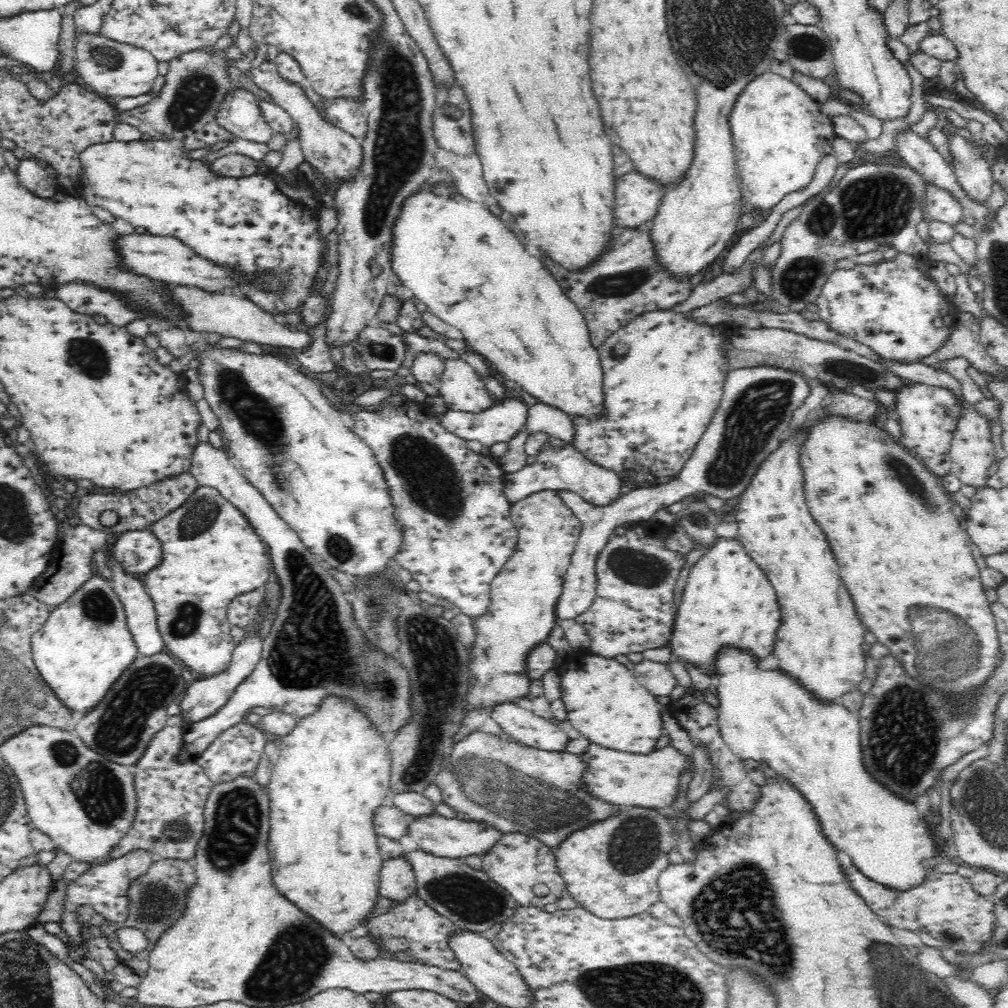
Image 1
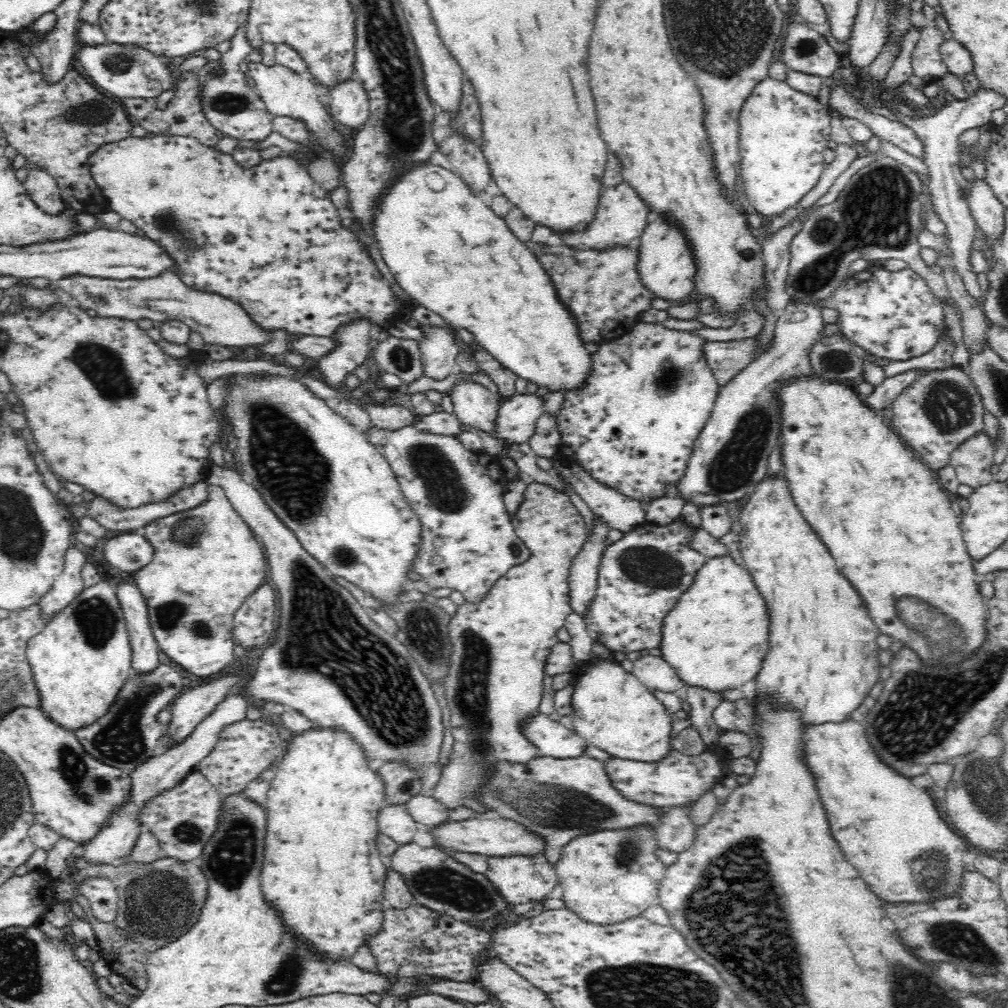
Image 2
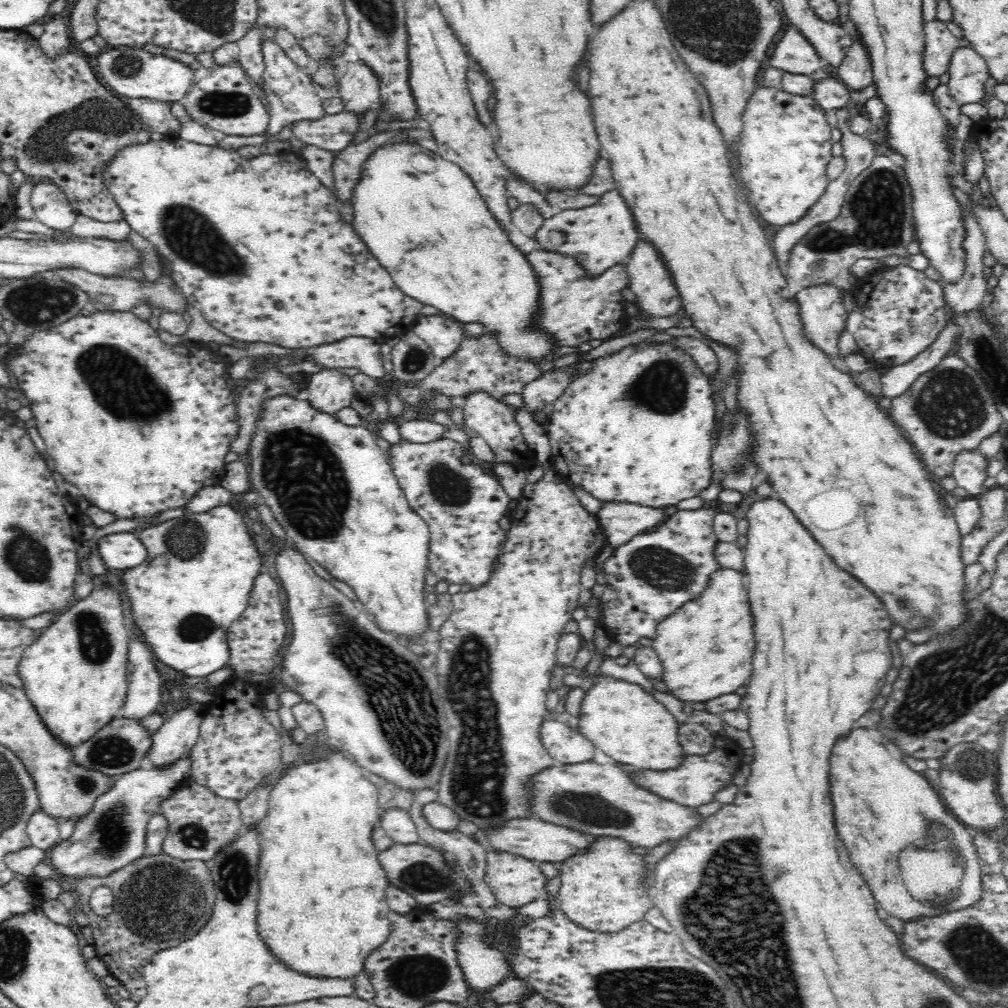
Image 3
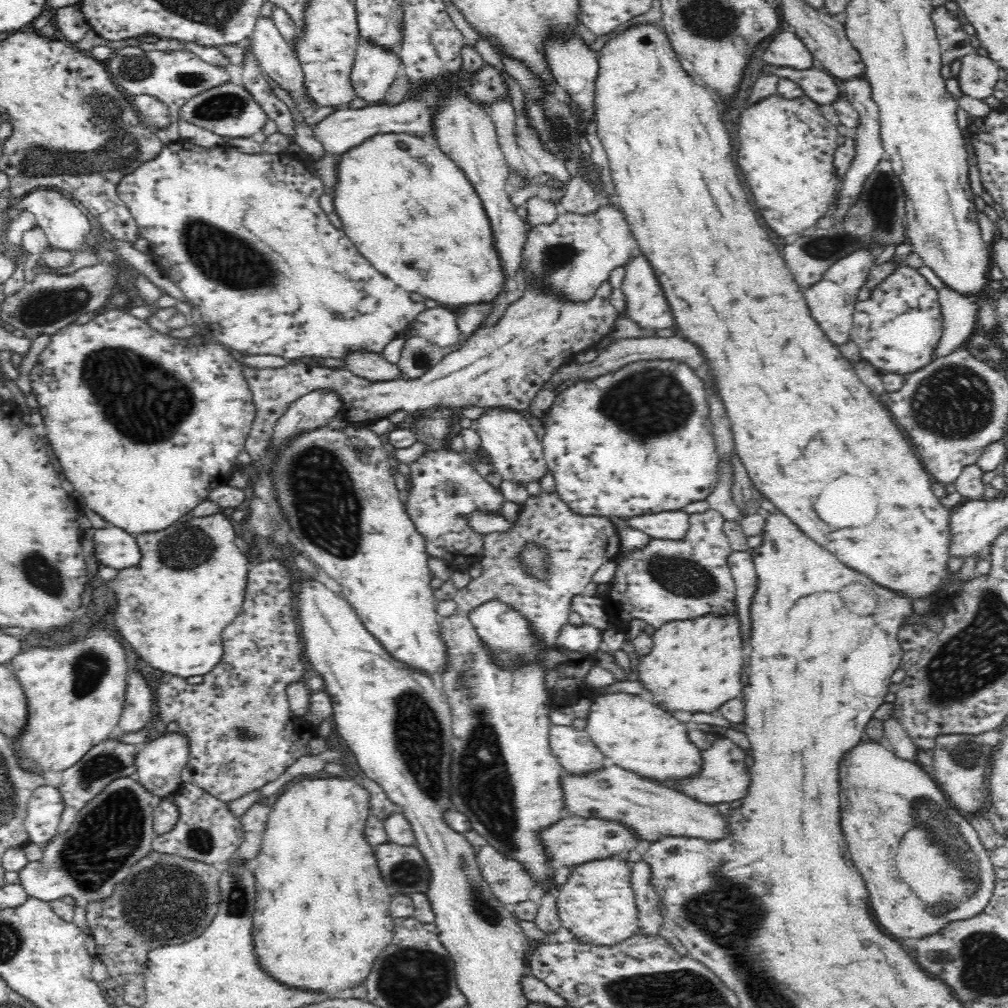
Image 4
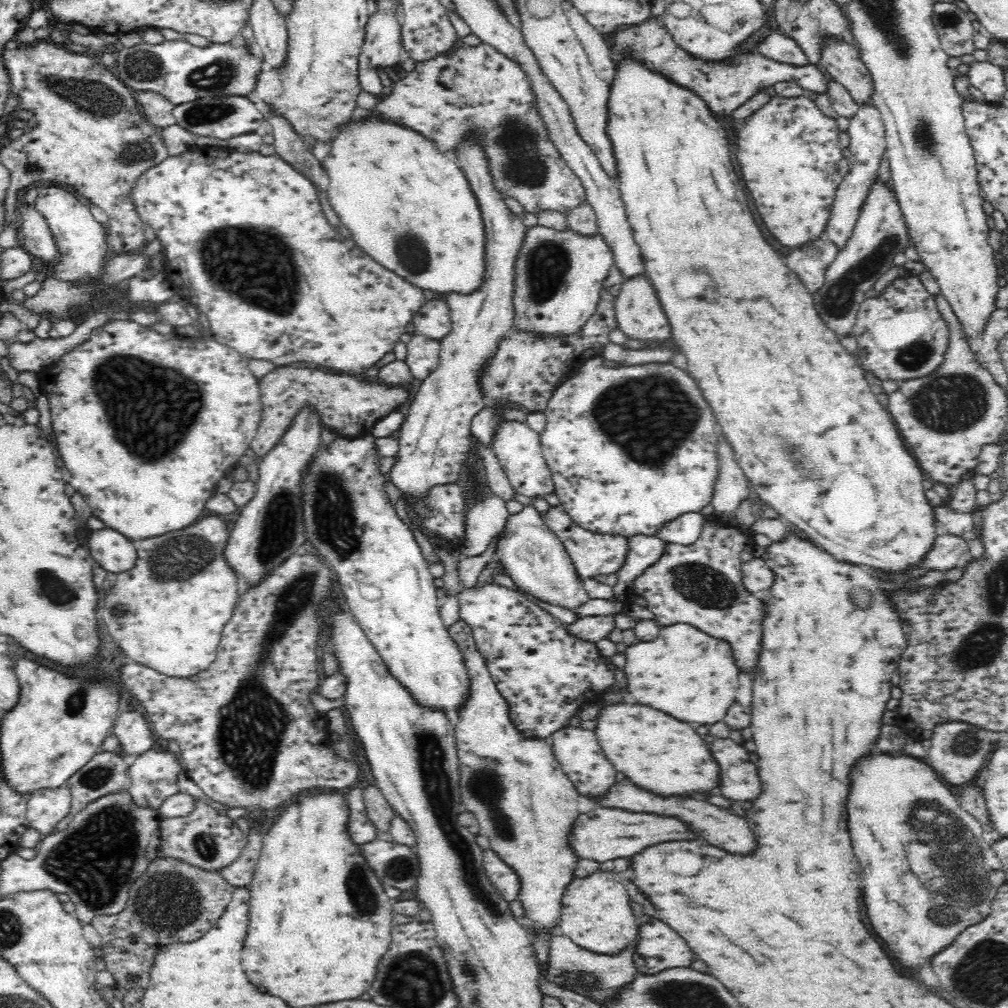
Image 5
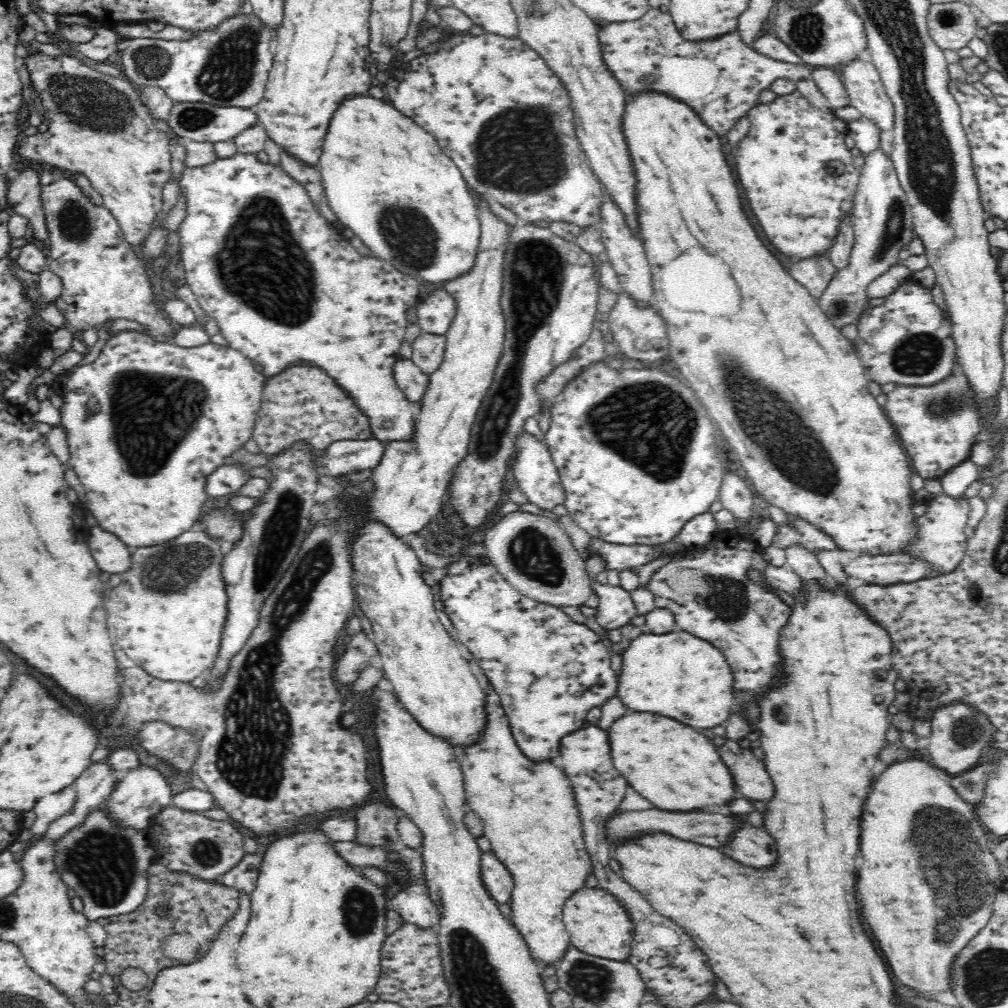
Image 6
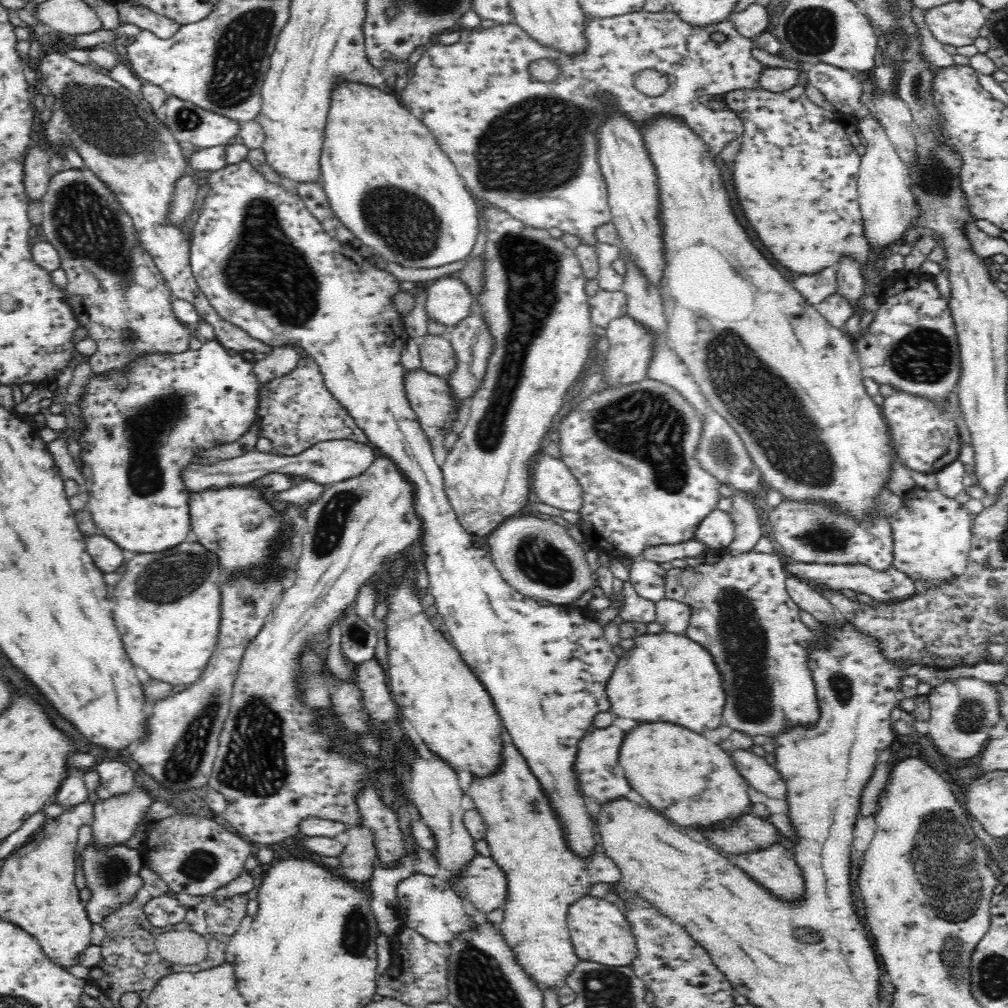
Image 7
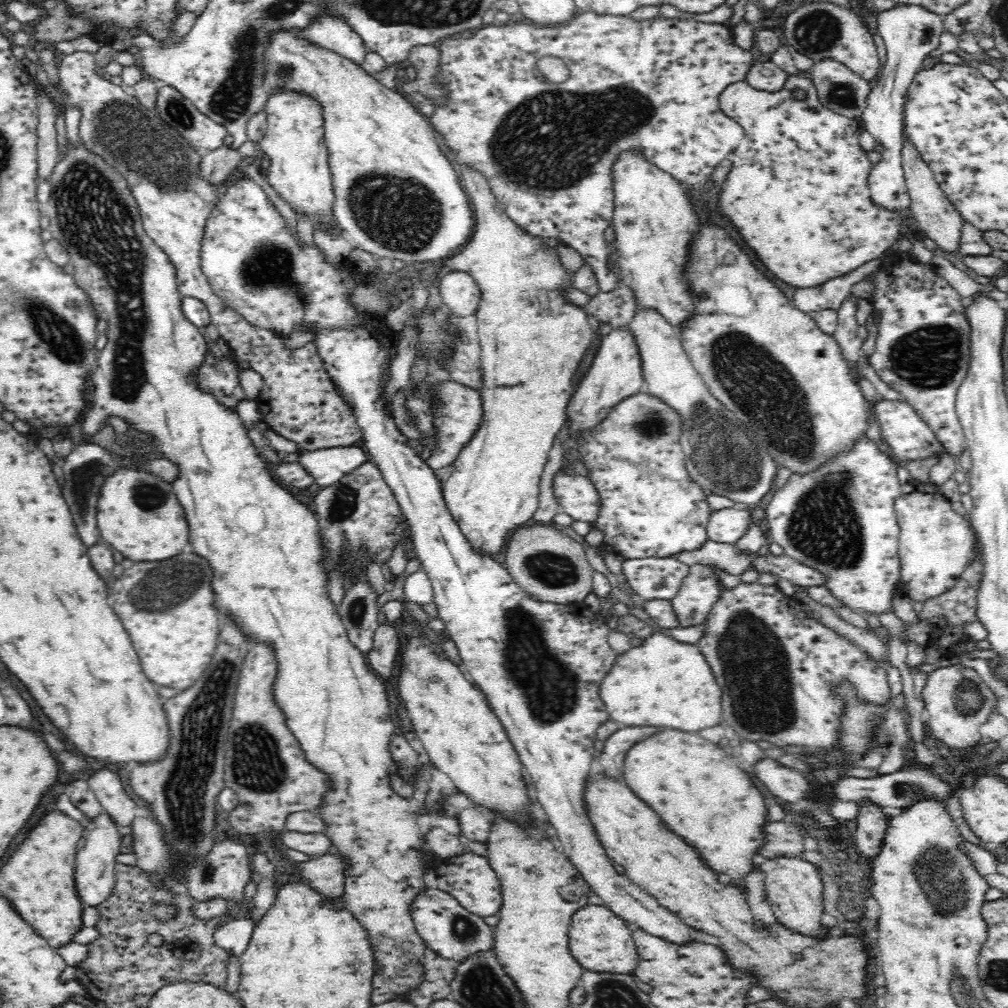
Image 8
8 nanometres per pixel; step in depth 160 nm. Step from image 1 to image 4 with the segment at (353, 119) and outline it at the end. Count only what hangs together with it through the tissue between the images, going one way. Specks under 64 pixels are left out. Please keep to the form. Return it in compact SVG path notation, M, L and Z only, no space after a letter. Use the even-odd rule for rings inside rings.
M361 43L355 52L350 82L355 96L379 104L401 73L401 61L394 52Z

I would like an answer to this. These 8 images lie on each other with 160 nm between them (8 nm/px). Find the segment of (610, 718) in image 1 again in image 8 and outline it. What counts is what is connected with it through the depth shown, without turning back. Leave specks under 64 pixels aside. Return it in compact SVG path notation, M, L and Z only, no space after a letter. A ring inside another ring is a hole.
M662 728L660 732L634 744L626 752L624 776L636 796L650 804L650 808L654 808L662 816L662 820L666 820L666 824L670 824L670 828L678 832L678 836L690 840L690 844L694 844L702 852L708 864L714 864L718 872L728 872L742 884L742 874L750 872L754 844L758 848L764 840L762 825L768 820L768 816L762 793L744 776L744 772L738 770L732 756L722 754L716 744L704 740L698 734L682 732L676 728Z

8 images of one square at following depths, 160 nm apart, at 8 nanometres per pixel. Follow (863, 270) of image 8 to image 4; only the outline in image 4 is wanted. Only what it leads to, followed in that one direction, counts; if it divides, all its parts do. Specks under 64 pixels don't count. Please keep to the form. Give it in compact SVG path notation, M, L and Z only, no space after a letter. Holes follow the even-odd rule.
M887 157L882 158L864 179L857 197L848 205L839 223L830 226L826 232L814 228L783 248L786 268L800 287L808 288L822 279L834 262L856 252L856 248L873 250L879 246L883 250L892 244L908 242L906 220L906 193L902 181L891 161Z

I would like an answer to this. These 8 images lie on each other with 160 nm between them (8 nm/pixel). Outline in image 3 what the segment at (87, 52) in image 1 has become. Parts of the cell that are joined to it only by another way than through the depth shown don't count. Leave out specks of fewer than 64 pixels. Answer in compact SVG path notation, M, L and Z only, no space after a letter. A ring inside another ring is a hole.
M107 47L94 54L94 64L112 91L128 98L152 98L168 103L181 100L194 84L194 70L164 55L154 55L141 47Z

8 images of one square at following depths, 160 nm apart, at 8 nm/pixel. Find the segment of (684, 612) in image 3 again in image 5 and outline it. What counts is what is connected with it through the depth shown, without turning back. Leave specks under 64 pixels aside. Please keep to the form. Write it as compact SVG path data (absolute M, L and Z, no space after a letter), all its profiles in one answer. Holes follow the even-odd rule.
M686 623L660 627L654 640L638 642L625 650L627 697L658 708L682 722L714 724L724 718L728 706L736 700L740 686L740 668L726 640L712 638Z

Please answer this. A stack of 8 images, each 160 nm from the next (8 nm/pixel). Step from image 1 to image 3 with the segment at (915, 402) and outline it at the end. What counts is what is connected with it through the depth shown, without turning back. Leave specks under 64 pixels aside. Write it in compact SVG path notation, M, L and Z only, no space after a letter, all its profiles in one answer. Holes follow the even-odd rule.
M955 353L919 376L902 396L892 398L890 408L894 424L904 436L908 436L935 479L952 476L956 455L961 450L975 449L983 438L999 432L1003 424L982 377Z

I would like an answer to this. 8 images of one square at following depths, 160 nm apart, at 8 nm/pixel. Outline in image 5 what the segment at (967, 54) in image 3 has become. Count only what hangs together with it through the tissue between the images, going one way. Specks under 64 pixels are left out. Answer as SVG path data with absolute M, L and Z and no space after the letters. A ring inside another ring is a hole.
M988 59L972 61L965 74L972 88L979 88L986 96L986 101L997 104L1007 91L1004 83L1004 71Z

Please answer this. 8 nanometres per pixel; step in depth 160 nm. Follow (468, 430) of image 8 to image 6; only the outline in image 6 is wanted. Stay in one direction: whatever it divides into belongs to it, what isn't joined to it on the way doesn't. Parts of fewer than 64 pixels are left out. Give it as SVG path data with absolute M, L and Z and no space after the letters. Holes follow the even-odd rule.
M400 358L392 366L392 376L406 398L410 402L418 404L427 383L427 374L414 365L412 360Z

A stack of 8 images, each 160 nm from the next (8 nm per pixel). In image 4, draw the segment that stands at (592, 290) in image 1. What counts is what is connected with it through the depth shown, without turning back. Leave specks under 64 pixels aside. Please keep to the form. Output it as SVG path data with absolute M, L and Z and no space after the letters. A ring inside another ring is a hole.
M529 270L525 275L526 288L524 296L512 302L506 313L492 327L482 326L476 332L470 333L461 340L453 351L446 354L434 367L422 376L415 379L390 379L385 381L371 381L355 375L346 369L331 369L328 367L308 368L306 364L290 364L284 368L256 368L256 366L243 366L242 376L248 385L251 402L255 410L254 420L250 426L250 434L243 444L244 452L248 452L252 461L265 457L271 447L274 428L278 419L288 410L290 404L302 398L307 392L316 389L334 389L340 393L344 410L341 412L351 426L360 428L376 428L378 423L386 421L387 417L397 410L407 414L418 412L426 414L436 408L454 408L460 406L503 407L509 410L527 413L532 400L538 391L543 388L546 379L553 370L574 360L582 349L596 348L597 344L615 330L614 324L620 313L612 306L610 295L612 286L605 280L594 298L588 301L570 300L565 294L558 294L549 289L548 285L538 285Z

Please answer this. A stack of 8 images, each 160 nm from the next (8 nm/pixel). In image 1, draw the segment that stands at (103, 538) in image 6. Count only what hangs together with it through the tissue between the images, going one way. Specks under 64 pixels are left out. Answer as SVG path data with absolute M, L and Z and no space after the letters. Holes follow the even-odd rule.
M149 529L123 532L122 536L112 539L109 559L115 559L123 564L130 574L150 574L162 564L162 543Z

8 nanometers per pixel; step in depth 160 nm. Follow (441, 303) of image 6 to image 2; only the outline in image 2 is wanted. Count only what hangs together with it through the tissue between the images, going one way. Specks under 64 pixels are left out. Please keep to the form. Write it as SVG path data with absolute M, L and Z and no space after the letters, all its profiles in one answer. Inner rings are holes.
M419 326L423 338L419 341L422 374L432 380L444 380L457 371L456 356L464 346L455 331Z

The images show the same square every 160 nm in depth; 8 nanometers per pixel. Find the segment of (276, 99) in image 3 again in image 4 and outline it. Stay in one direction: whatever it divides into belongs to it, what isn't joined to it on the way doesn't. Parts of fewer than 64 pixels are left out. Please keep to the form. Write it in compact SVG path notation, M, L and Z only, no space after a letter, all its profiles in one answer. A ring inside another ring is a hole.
M260 16L258 22L256 22L256 28L251 36L251 43L254 54L262 65L264 72L268 73L270 80L274 80L282 90L286 90L294 102L294 108L304 114L312 114L318 106L316 106L316 101L310 97L308 93L308 88L306 87L306 81L304 81L304 71L302 70L300 61L296 56L296 50L294 50L278 32L275 24L272 22L271 17L266 18L265 16Z

